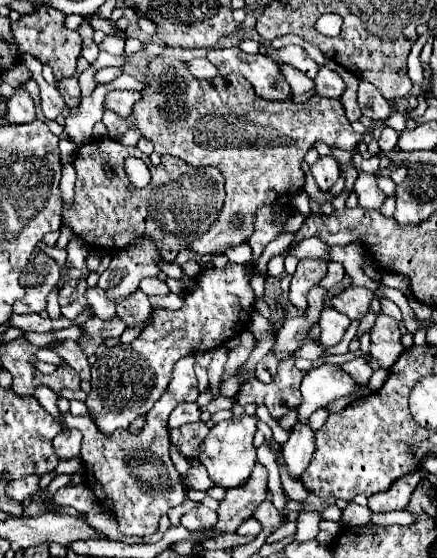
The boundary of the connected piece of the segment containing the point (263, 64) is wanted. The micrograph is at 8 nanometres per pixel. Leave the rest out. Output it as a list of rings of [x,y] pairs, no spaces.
[[[213,48],[207,52],[207,58],[215,64],[217,72],[221,76],[230,74],[243,74],[243,76],[253,85],[255,93],[267,100],[287,100],[291,96],[291,88],[285,82],[283,74],[279,72],[279,64],[273,62],[265,54],[247,54],[241,48]]]

